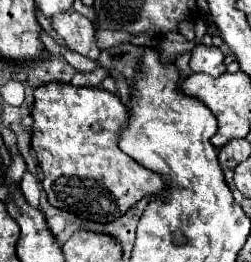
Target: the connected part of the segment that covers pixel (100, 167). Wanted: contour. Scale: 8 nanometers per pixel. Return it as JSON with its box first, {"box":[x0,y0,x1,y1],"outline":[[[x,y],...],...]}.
{"box":[32,82,166,222],"outline":[[[52,82],[34,90],[34,106],[32,106],[32,150],[36,152],[38,166],[42,170],[42,186],[46,190],[48,202],[60,210],[74,212],[82,220],[92,222],[110,222],[126,214],[140,198],[148,194],[158,194],[166,188],[160,174],[140,166],[136,160],[126,156],[120,146],[120,130],[128,126],[130,114],[128,108],[120,102],[120,98],[104,88],[82,86],[76,88],[72,84]]]}

